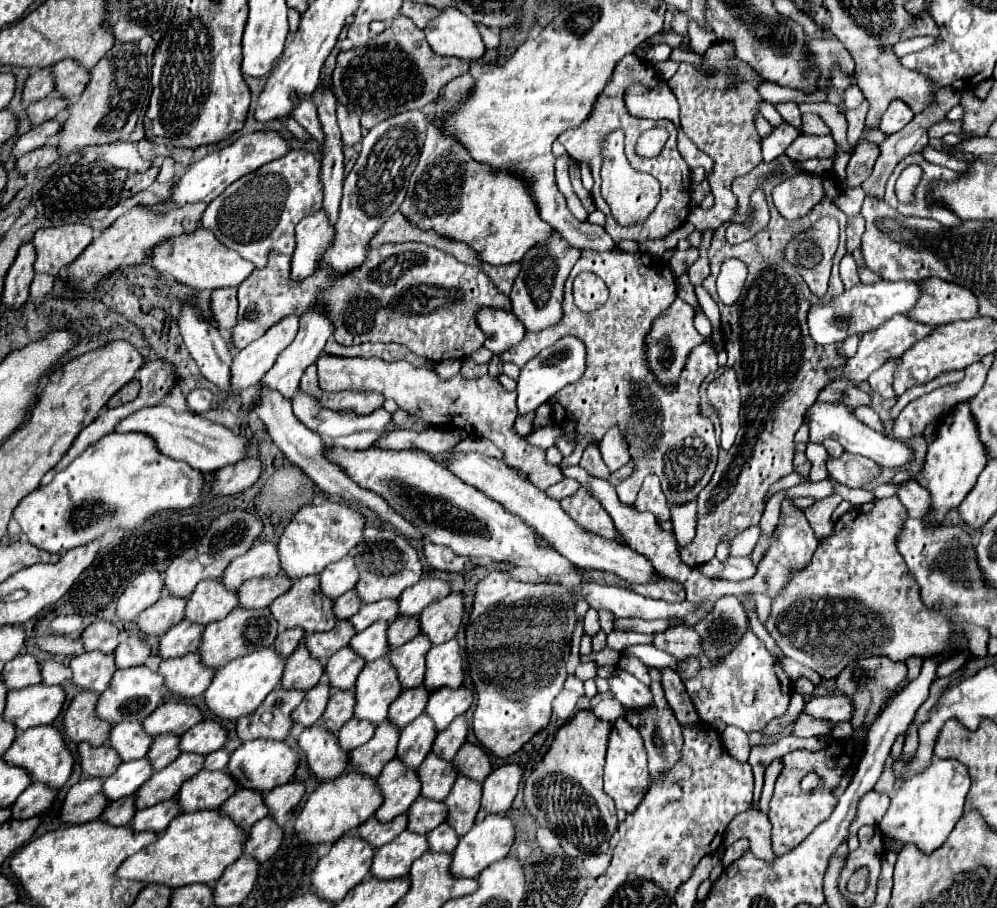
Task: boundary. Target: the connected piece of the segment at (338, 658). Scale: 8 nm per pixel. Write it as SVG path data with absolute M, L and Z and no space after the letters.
M342 647L328 659L326 675L332 683L332 687L352 689L354 679L358 679L358 671L362 671L364 665L366 665L366 661L358 653L354 653L350 647Z

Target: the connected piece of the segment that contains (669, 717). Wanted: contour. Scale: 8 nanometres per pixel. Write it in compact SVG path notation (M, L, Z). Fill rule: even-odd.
M658 683L658 689L652 689L652 695L654 695L652 707L648 707L646 711L628 711L626 719L630 721L632 727L636 727L640 731L646 751L648 751L650 777L658 779L658 775L662 775L662 771L670 771L670 767L674 767L674 763L678 763L678 759L682 757L682 727L676 721L672 707L666 703L660 683Z

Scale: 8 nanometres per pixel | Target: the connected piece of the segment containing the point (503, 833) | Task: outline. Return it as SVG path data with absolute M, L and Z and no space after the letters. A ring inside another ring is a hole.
M488 815L482 823L476 823L464 837L460 837L458 847L452 853L452 875L456 877L478 877L488 865L500 861L508 855L516 837L514 823L502 815Z

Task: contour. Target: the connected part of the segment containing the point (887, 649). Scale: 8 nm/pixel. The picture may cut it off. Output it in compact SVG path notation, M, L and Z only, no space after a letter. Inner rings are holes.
M896 497L870 501L846 511L834 525L834 535L818 543L810 565L792 571L786 587L772 599L770 615L764 623L782 653L804 667L814 669L822 679L834 679L844 667L866 657L888 657L892 661L908 661L910 657L950 657L968 651L954 639L954 631L942 613L928 609L920 599L920 587L906 569L896 549L896 535L906 519L906 509Z

